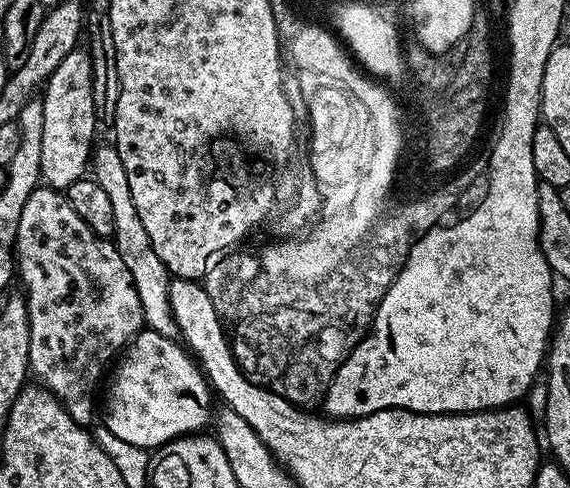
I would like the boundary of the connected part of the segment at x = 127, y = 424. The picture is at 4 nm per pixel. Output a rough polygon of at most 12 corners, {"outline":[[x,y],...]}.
{"outline":[[143,328],[109,378],[104,427],[153,451],[211,424],[206,375]]}

